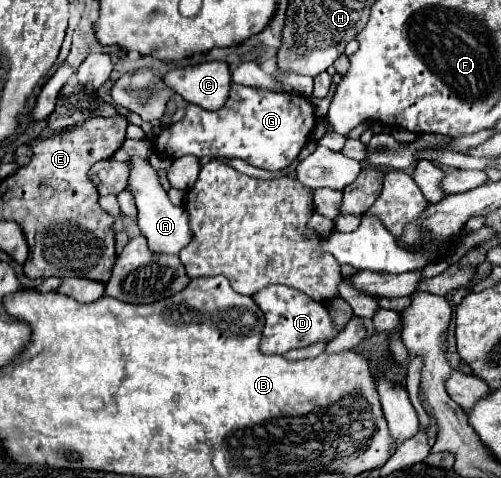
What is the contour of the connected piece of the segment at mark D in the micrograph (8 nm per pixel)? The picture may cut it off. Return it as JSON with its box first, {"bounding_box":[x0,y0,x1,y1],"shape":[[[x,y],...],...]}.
{"bounding_box":[253,284,339,356],"shape":[[[273,284],[259,290],[253,300],[265,316],[265,330],[259,350],[267,356],[285,354],[293,348],[305,348],[315,342],[329,342],[339,334],[339,328],[329,316],[329,308],[317,300],[309,300],[309,296],[303,296],[303,292],[295,292],[295,288]]]}

